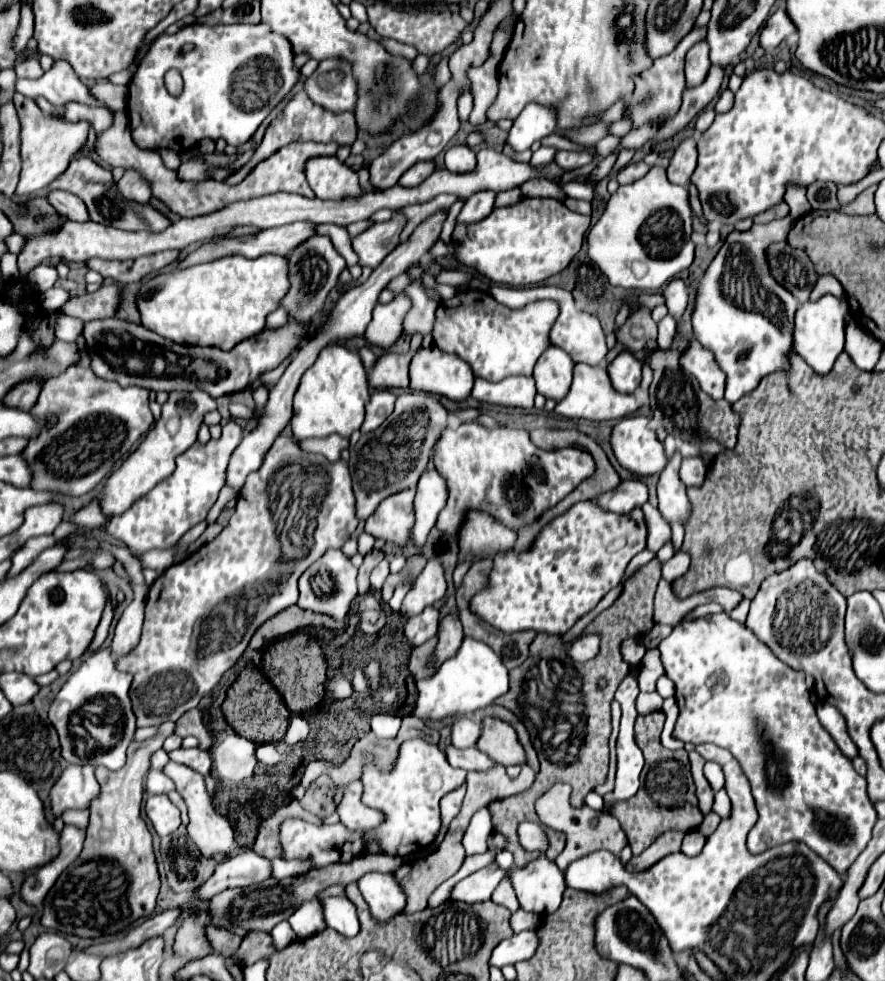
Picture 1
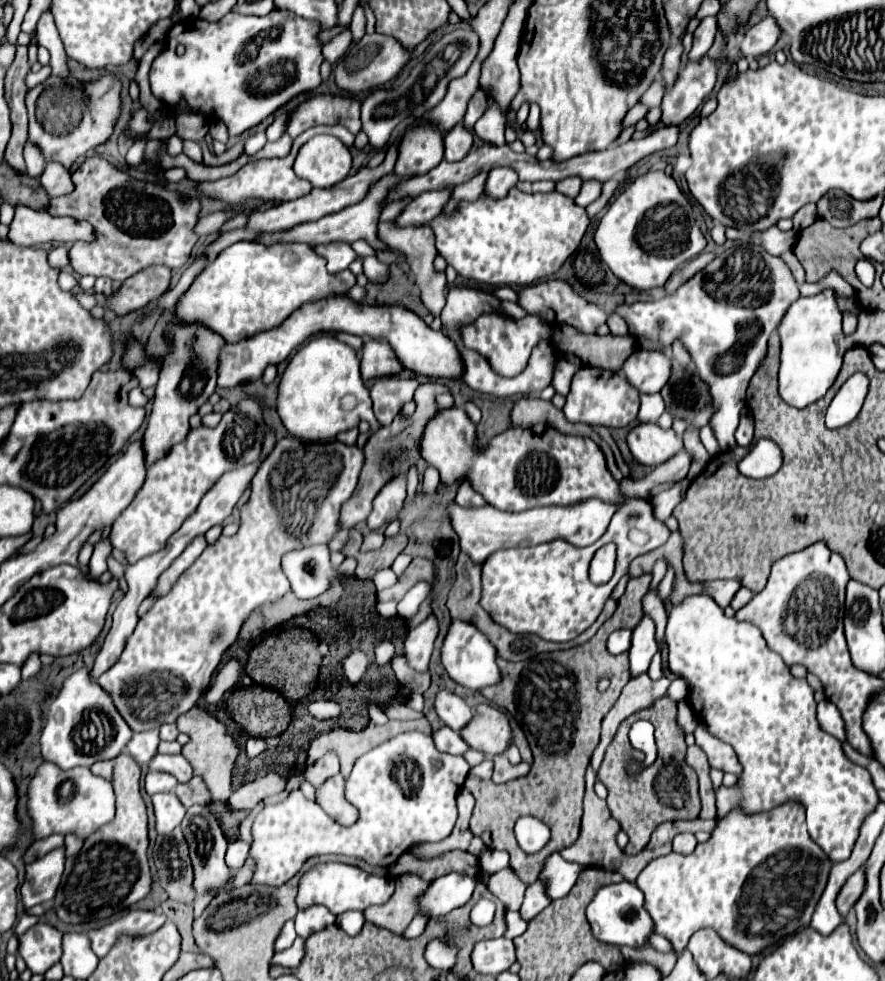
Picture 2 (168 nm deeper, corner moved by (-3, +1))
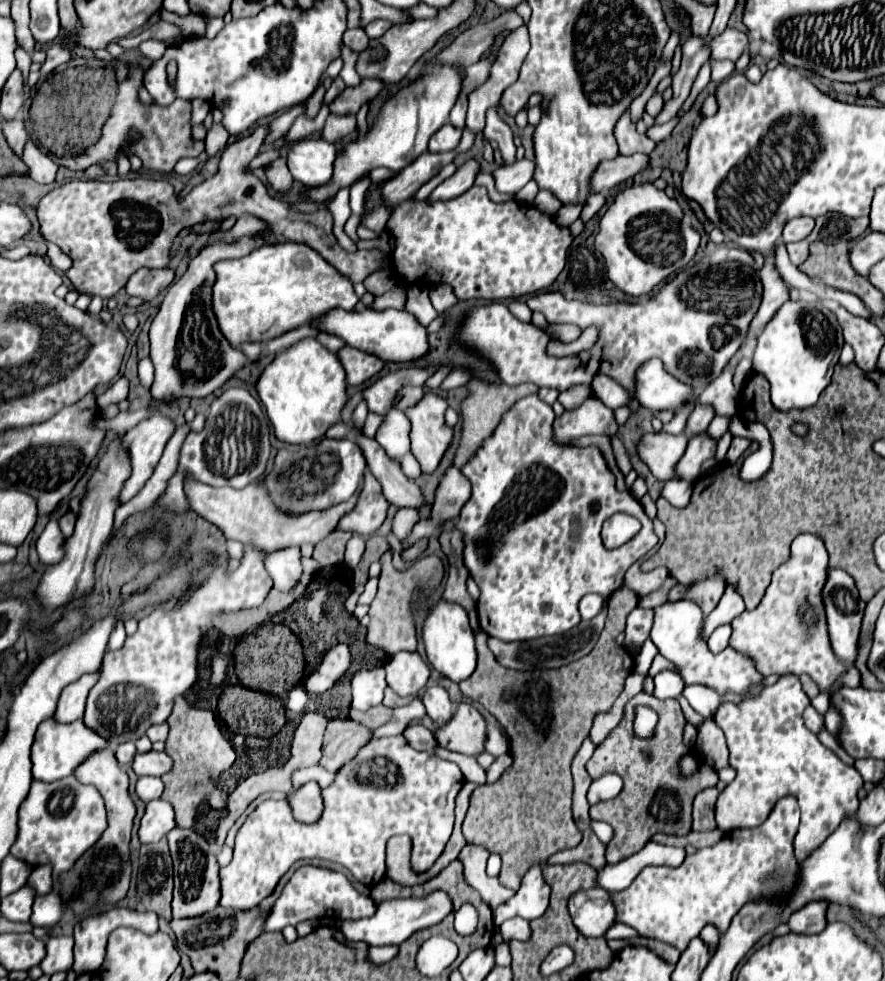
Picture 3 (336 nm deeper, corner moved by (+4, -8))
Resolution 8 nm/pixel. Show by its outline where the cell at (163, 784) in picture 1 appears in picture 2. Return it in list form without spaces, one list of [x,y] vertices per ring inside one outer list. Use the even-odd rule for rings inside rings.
[[[148,771],[146,775],[146,793],[156,795],[156,793],[168,793],[178,785],[176,777],[170,773],[158,773],[158,771]]]

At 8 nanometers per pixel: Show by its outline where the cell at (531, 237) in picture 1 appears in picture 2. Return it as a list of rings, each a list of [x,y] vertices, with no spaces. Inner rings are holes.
[[[516,187],[514,189],[510,189],[510,193],[504,197],[504,199],[498,199],[498,201],[494,201],[494,199],[488,199],[488,197],[480,197],[478,201],[474,201],[474,203],[462,203],[460,207],[458,207],[458,211],[452,215],[452,217],[436,217],[430,225],[432,225],[432,229],[434,229],[434,235],[436,235],[436,249],[438,249],[438,253],[448,261],[448,265],[452,265],[454,269],[456,269],[456,273],[460,275],[460,277],[464,277],[464,279],[472,279],[472,281],[476,281],[476,283],[490,283],[490,285],[520,285],[520,287],[524,287],[524,285],[530,285],[530,283],[534,283],[534,281],[538,281],[538,279],[542,279],[542,277],[548,277],[548,275],[554,275],[562,265],[564,265],[564,261],[578,249],[578,245],[580,245],[580,241],[582,241],[582,237],[584,237],[584,233],[586,233],[586,229],[588,229],[588,215],[586,215],[586,209],[584,207],[580,207],[580,205],[576,205],[574,203],[574,199],[570,199],[570,197],[566,197],[566,195],[562,195],[562,193],[558,193],[558,191],[552,191],[552,193],[522,193],[522,191],[518,191]]]

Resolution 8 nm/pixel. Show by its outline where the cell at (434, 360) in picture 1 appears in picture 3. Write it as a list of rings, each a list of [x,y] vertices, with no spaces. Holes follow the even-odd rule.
[[[331,310],[331,314],[327,314],[327,318],[319,318],[319,322],[315,322],[315,326],[319,326],[319,330],[323,330],[323,332],[343,338],[345,344],[349,344],[357,350],[379,356],[385,362],[411,362],[415,358],[425,356],[429,350],[427,330],[415,320],[415,316],[411,316],[405,310],[383,310],[383,312]]]

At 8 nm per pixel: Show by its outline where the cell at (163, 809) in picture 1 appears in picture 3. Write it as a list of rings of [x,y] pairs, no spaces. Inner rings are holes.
[[[151,800],[151,802],[147,802],[145,814],[141,818],[139,840],[141,840],[141,844],[159,842],[173,826],[175,826],[173,806],[165,800]]]

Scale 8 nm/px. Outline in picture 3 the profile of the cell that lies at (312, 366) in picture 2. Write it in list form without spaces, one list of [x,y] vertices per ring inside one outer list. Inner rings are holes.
[[[305,338],[279,352],[259,374],[255,388],[265,404],[275,436],[289,444],[311,444],[321,440],[327,428],[341,420],[341,408],[349,398],[345,392],[345,370],[339,358],[315,338]]]

